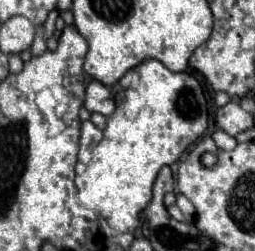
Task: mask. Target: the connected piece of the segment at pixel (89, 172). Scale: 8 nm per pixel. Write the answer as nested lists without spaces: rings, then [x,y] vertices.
[[[156,59],[130,69],[112,87],[112,95],[116,99],[116,111],[108,117],[104,137],[92,151],[92,159],[82,173],[84,189],[78,191],[78,199],[84,207],[98,211],[116,233],[134,233],[140,223],[140,213],[152,201],[152,185],[158,171],[168,163],[176,163],[180,155],[202,137],[208,125],[208,111],[200,83],[190,73],[174,73]]]

